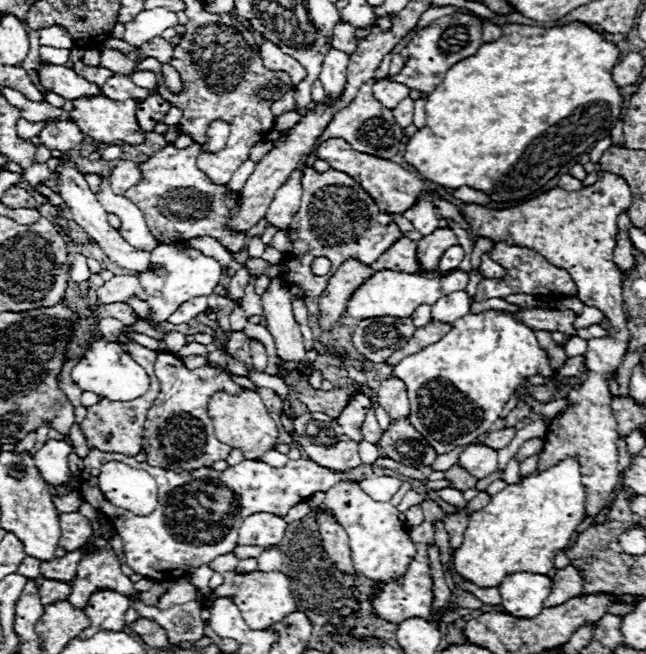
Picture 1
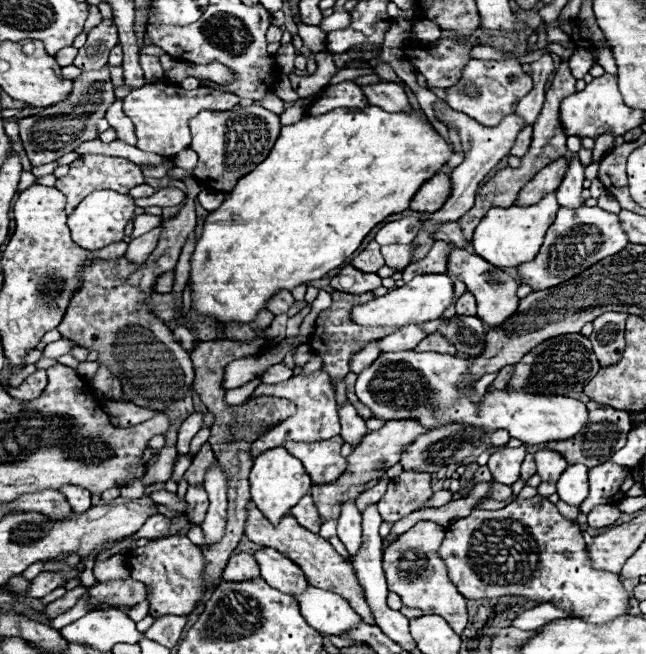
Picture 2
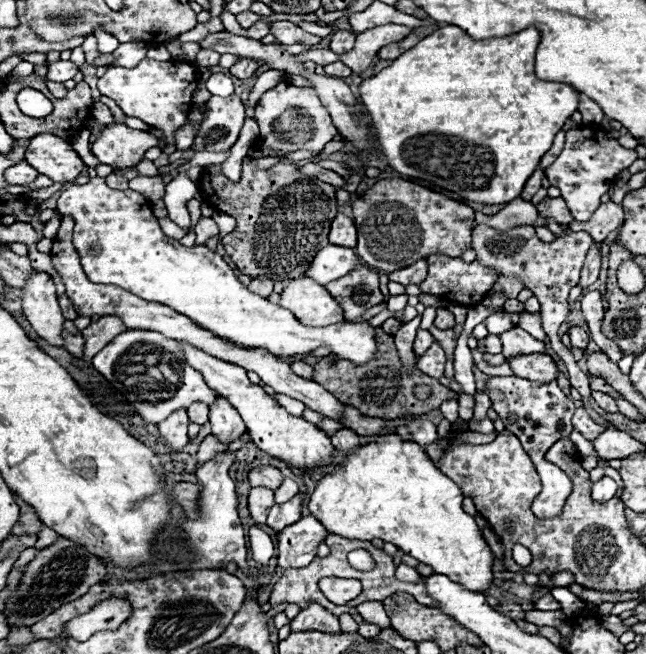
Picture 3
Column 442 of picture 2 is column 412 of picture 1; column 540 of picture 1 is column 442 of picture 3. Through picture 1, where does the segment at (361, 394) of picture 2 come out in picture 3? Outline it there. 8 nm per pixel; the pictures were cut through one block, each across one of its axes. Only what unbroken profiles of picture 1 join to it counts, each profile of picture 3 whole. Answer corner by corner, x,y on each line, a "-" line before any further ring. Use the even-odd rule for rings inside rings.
434,342
426,350
426,354
422,354
420,360
418,360
418,368
432,378
442,378
444,376
444,364
446,364
446,354
444,354
444,350
438,342

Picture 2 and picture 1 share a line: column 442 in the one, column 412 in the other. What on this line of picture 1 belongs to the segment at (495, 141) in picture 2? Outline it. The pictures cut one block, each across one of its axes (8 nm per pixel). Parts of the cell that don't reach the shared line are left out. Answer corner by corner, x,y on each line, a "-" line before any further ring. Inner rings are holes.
412,98
402,100
402,104
398,104
398,108
392,110
396,122
398,122
402,128
406,128
406,126
412,124
412,110
414,110
414,100
412,100
-
430,196
418,198
412,208
402,212
402,216
408,218
414,224
414,228
422,232
422,236
432,234
438,228
438,214
436,214
436,206
432,204

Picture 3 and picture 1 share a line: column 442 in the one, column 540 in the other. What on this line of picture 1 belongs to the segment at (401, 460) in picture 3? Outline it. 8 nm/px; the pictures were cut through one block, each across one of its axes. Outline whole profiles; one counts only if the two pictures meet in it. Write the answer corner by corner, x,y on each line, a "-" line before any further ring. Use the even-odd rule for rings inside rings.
562,460
542,474
532,474
528,478
522,478
518,484
506,486
502,492
492,496
486,508
474,512
464,532
464,540
452,556
452,570
462,580
472,582
478,588
498,588
504,582
504,578
514,572
548,574
548,570
554,568
556,554
572,542
584,518
586,512
584,486
580,482
580,464
576,460

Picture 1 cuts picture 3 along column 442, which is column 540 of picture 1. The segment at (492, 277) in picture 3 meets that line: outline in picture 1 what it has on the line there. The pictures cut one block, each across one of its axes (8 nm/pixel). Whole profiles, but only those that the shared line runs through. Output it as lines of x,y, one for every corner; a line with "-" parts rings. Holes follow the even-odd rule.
498,242
492,250
490,256
494,262
506,268
504,278
500,280
486,280
486,290
476,290
472,302
484,302
488,298
506,298
510,294
532,294
532,296
548,296
548,294
558,294
558,296
576,296
576,284
570,278
570,274
562,268
556,268
546,262
538,252
522,246
508,246
506,242

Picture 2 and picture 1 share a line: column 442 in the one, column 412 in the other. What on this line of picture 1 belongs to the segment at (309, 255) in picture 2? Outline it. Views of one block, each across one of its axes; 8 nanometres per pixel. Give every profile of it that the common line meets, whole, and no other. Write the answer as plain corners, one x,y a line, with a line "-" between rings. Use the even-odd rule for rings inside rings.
570,22
566,26
554,26
554,28
542,28
542,26
520,26
520,24
508,24
502,28
502,36
495,42
483,44
476,54
464,58
462,62
454,64
442,84
428,96
426,102
426,126
418,130
412,140
406,144
404,160
410,160
410,164
424,176
425,179
440,187
456,189
467,185
474,190
484,192
490,196
492,202
510,202
530,196
534,190
540,190
548,180
552,180
562,166
566,166
574,156
590,152
590,148
610,134
612,126
622,114
624,98
620,94
618,84
612,80
612,68
620,60
620,50
614,42
606,42
594,28
582,22

